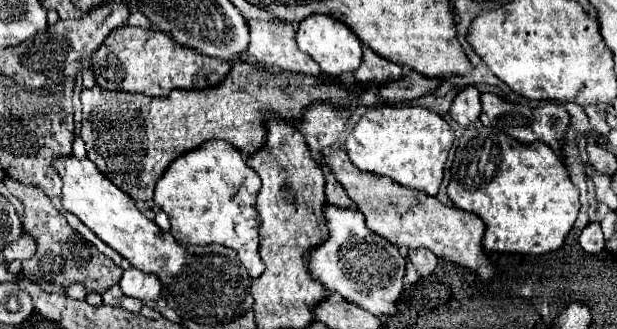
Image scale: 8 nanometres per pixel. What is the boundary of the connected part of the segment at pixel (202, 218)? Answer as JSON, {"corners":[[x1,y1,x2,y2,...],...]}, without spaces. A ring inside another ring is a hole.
{"corners":[[207,140,169,164,157,180,153,202,169,216,171,236,177,244,191,246,217,242,229,246,239,254,249,276,259,278,265,270,257,250,257,216,253,212,259,188,259,176,231,144,225,144,225,140]]}

